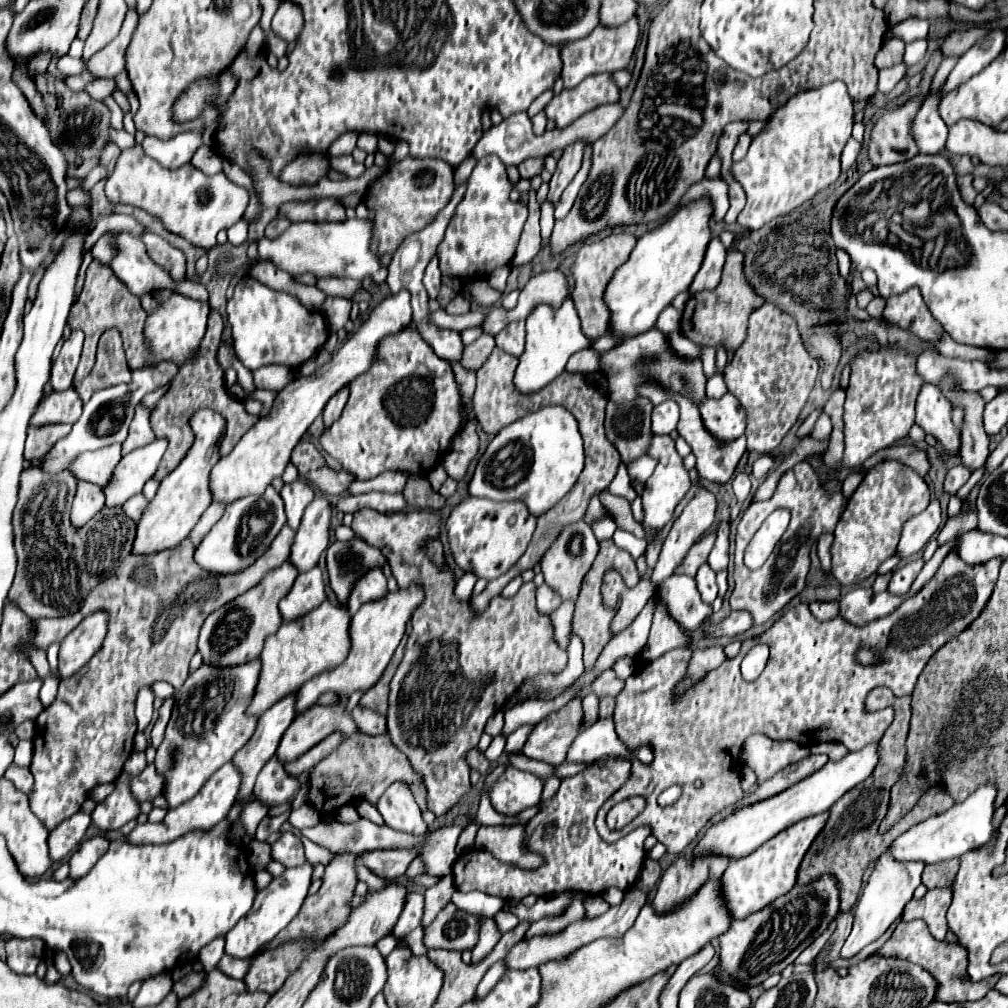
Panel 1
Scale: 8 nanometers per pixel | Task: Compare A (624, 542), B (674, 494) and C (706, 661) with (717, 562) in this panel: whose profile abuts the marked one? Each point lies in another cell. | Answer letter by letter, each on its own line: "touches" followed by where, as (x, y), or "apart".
A: apart
B: apart
C: apart

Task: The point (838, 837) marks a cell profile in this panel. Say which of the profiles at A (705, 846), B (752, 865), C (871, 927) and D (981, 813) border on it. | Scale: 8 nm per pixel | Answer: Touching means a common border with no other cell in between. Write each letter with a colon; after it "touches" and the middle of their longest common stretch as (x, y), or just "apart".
A: touches (861, 781)
B: touches (809, 846)
C: touches (858, 896)
D: touches (919, 822)

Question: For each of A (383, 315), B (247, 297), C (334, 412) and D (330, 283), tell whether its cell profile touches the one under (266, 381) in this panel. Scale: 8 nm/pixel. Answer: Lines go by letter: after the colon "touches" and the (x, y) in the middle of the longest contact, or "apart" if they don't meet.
A: touches (287, 383)
B: touches (276, 363)
C: apart
D: apart

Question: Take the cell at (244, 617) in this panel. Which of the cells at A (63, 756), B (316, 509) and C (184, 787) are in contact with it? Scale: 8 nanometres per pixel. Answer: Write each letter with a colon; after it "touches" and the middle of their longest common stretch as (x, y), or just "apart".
A: touches (232, 600)
B: touches (293, 566)
C: touches (230, 665)

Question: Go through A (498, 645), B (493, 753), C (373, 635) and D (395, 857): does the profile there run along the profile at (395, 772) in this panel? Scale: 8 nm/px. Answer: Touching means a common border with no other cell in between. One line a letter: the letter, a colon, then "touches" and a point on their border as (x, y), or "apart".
A: touches (411, 764)
B: apart
C: apart
D: apart

